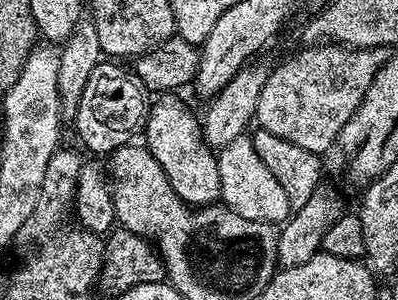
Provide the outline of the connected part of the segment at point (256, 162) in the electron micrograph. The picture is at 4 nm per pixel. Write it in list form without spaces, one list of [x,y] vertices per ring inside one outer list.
[[[242,136],[231,140],[231,144],[220,147],[217,154],[219,179],[222,185],[220,201],[230,206],[239,216],[247,216],[247,220],[259,220],[281,224],[290,217],[287,192],[283,192],[279,180],[267,169],[267,164],[259,160],[259,152],[255,152],[252,137]]]

